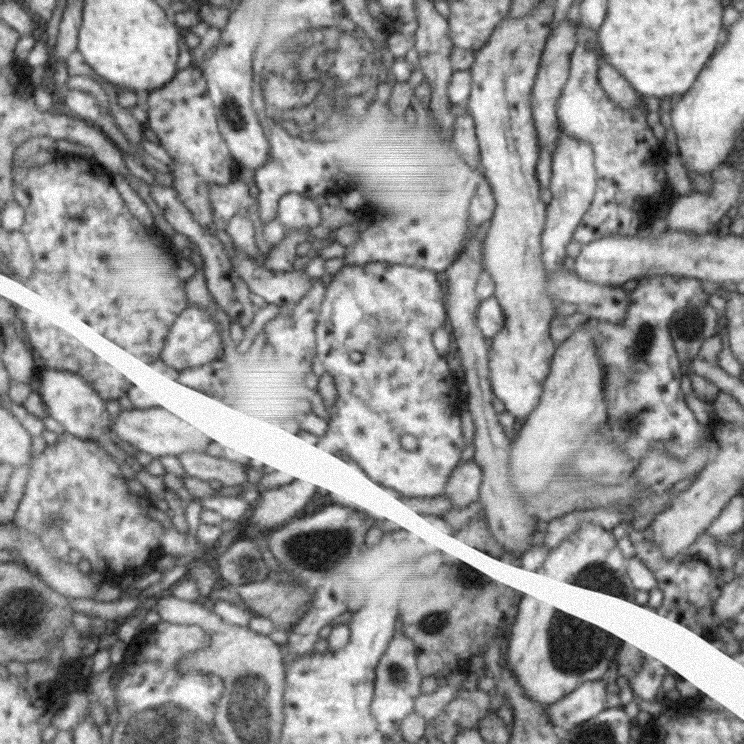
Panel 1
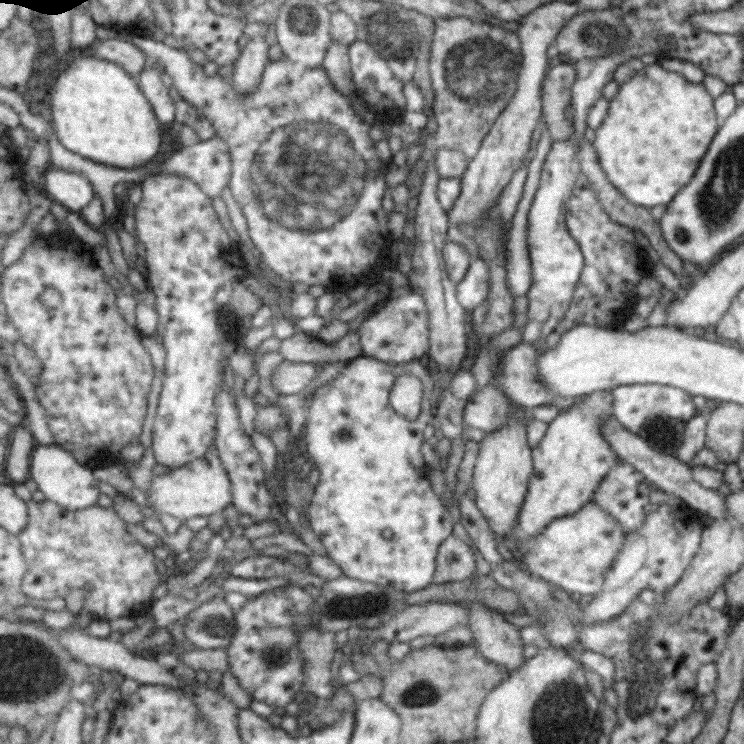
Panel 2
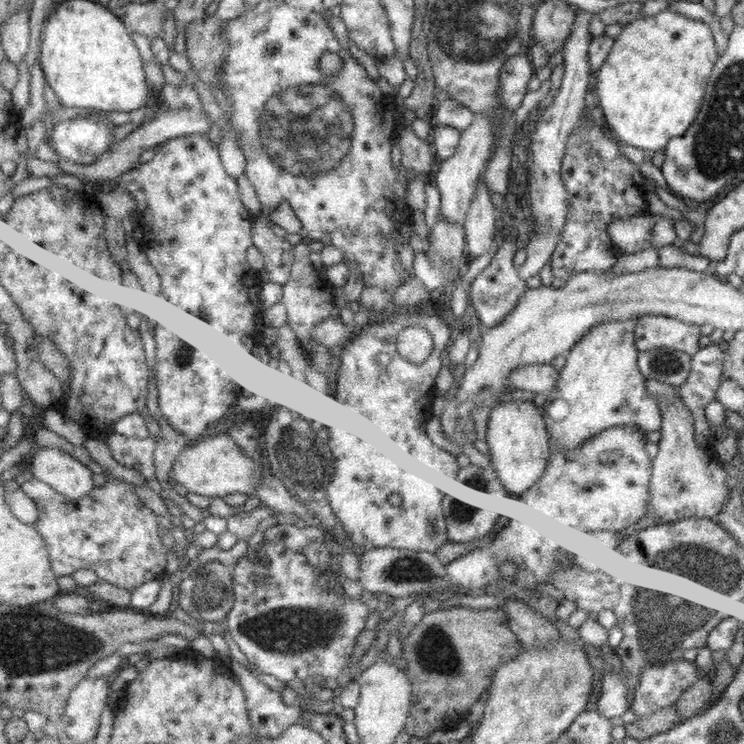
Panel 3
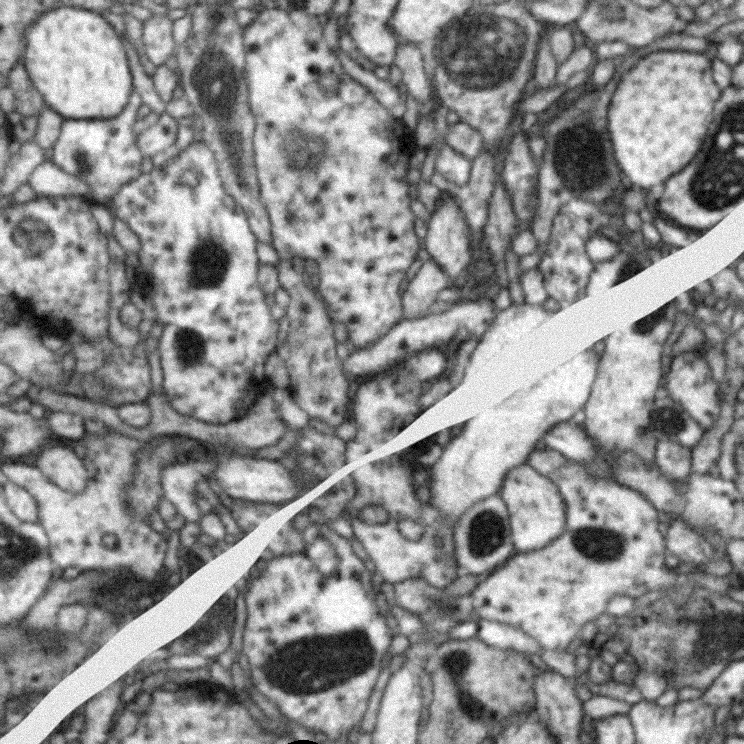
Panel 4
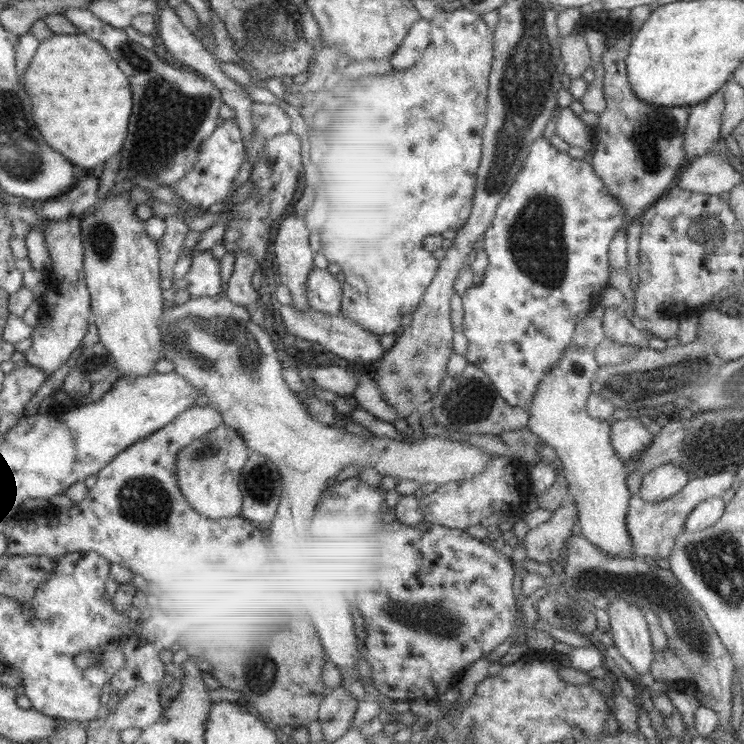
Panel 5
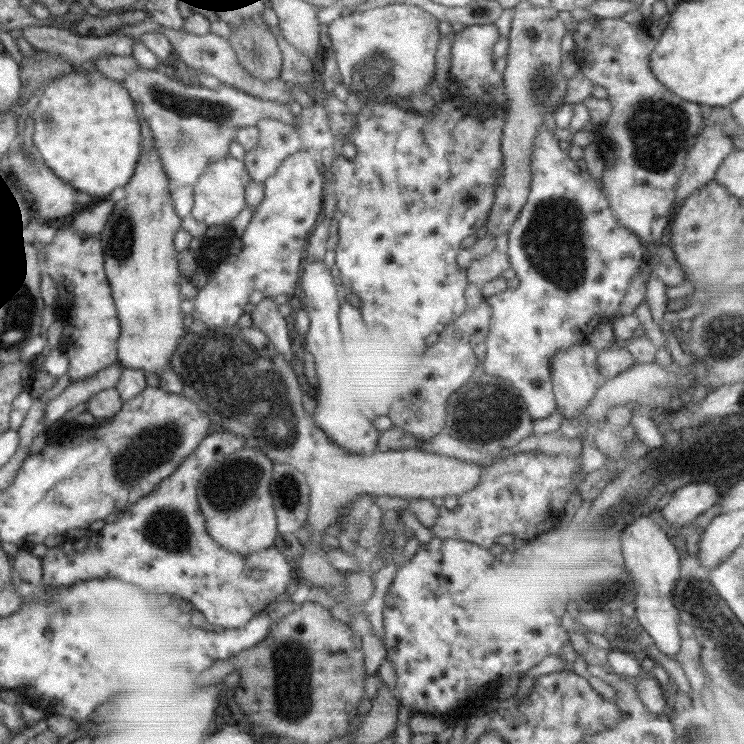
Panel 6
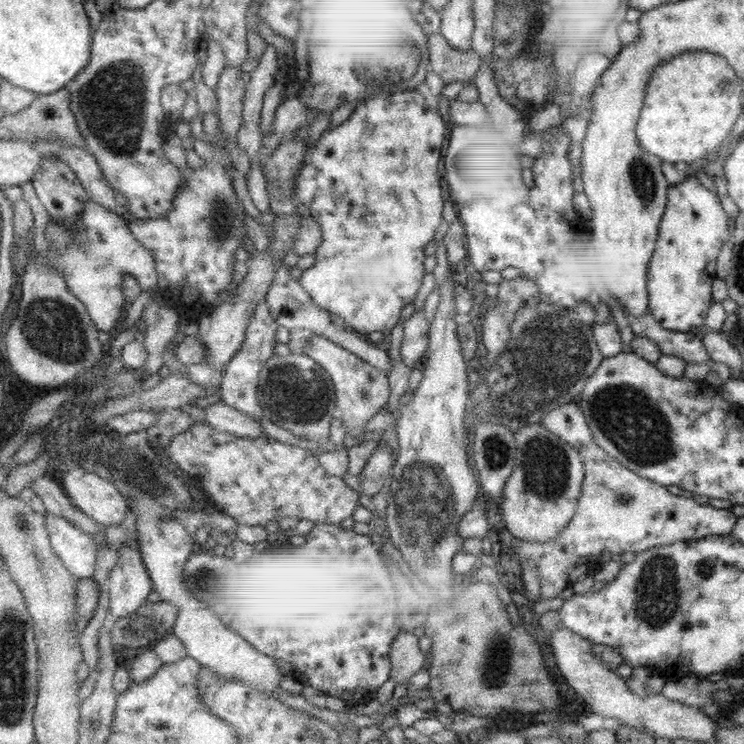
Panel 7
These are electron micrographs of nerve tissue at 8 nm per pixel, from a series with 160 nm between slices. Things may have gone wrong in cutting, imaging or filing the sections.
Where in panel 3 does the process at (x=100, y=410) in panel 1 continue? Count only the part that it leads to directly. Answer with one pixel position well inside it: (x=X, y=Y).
(x=60, y=471)

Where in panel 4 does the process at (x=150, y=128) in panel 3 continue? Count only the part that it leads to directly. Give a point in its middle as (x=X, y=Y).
(x=49, y=180)

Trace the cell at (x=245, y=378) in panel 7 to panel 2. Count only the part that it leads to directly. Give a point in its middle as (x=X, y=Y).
(x=190, y=255)

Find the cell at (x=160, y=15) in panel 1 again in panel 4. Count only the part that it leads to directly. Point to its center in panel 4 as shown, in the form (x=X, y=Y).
(x=72, y=56)

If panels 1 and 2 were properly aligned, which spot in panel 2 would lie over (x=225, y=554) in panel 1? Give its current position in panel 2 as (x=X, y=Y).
(x=207, y=617)

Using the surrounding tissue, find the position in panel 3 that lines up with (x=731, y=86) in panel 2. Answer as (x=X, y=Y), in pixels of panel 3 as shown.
(x=727, y=20)

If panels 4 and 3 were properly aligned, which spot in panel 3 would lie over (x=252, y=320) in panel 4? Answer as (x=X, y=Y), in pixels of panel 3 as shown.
(x=253, y=290)

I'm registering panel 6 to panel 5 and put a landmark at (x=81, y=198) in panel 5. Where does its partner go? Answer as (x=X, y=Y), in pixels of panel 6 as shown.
(x=100, y=224)

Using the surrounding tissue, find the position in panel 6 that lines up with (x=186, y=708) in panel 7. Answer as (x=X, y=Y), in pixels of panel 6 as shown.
(x=602, y=724)

